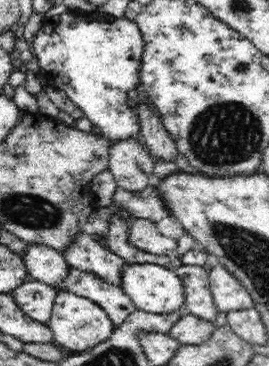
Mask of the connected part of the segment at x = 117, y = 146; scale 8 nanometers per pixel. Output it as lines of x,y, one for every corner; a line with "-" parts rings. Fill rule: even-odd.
138,138
112,142
110,148
108,170
114,175
117,186
130,192
140,192
155,181
155,160

